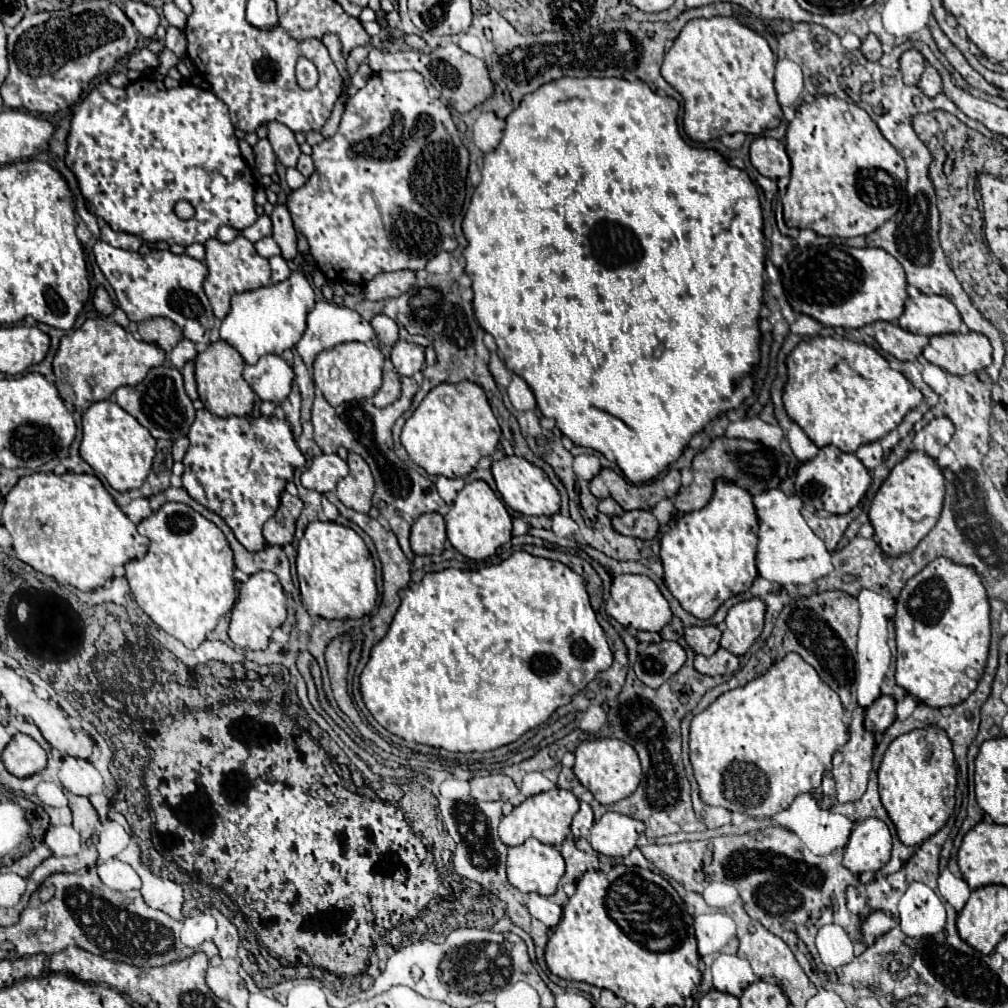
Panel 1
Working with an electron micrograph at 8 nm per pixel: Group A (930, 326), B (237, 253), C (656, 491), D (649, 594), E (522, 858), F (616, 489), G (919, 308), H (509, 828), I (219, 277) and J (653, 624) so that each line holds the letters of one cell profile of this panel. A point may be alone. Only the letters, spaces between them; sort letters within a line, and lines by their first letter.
A G
B I
C F
D J
E
H

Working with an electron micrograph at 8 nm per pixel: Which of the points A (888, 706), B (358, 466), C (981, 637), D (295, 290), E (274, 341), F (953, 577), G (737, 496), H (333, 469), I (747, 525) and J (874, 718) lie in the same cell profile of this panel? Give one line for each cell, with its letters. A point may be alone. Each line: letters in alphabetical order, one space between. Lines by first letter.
A J
B
C F
D E
G I
H

